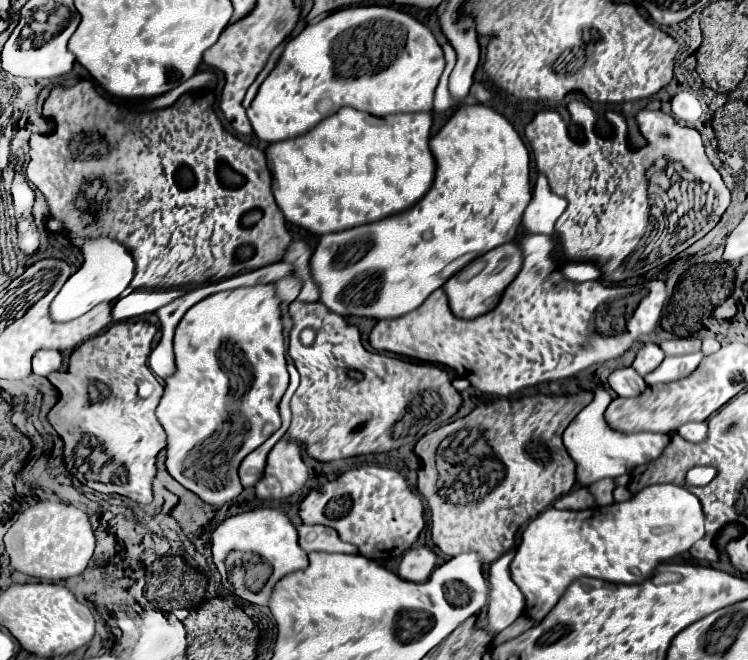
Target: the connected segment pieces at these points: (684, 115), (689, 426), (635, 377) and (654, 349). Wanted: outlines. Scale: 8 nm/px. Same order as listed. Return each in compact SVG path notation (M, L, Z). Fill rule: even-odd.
M679 92L671 98L673 116L683 122L695 122L701 116L701 104L699 100L689 92Z
M687 422L677 432L689 442L699 442L707 434L707 422Z
M619 368L609 376L609 386L617 392L617 396L629 398L629 396L639 396L647 384L645 380L633 370L633 368Z
M645 344L645 346L639 348L639 352L637 352L637 356L635 356L631 366L641 376L645 376L647 372L653 372L663 362L663 358L665 358L665 354L663 354L663 350L657 344Z

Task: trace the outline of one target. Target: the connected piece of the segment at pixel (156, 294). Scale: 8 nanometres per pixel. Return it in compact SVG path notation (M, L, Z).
M171 288L168 290L133 290L129 296L119 298L113 306L113 320L129 320L143 314L153 314L165 304L173 302L176 298L186 294L188 290Z

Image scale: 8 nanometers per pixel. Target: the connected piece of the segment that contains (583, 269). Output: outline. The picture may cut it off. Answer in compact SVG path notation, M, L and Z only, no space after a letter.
M565 262L561 266L561 274L567 280L573 282L585 282L585 280L597 280L601 276L599 268L593 262Z

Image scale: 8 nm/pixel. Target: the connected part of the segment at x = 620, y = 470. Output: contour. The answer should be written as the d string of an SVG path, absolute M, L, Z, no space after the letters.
M603 388L595 390L593 402L587 404L563 432L563 442L569 456L577 464L577 482L581 486L591 486L593 482L599 482L603 478L617 478L627 474L631 468L649 464L663 452L663 448L669 442L667 434L653 434L653 432L623 434L609 428L603 416L609 402L611 402L611 396Z

